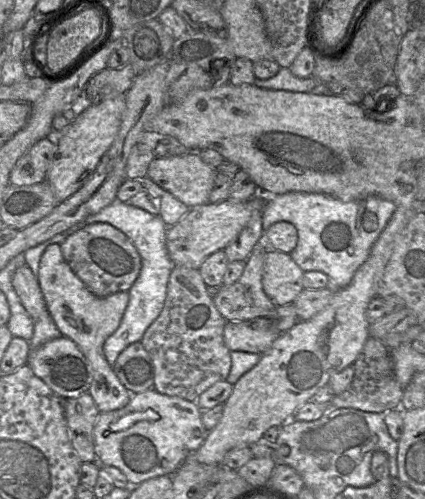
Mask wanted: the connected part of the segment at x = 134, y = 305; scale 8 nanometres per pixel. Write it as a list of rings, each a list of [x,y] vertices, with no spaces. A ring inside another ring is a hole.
[[[116,199],[98,213],[85,218],[85,226],[98,222],[111,224],[122,231],[136,247],[142,262],[140,273],[128,290],[129,301],[120,325],[106,339],[103,345],[104,355],[108,363],[113,366],[118,355],[128,345],[141,341],[146,329],[160,315],[166,299],[169,276],[175,265],[169,256],[166,245],[168,226],[165,225],[158,215],[153,215],[128,202]]]

